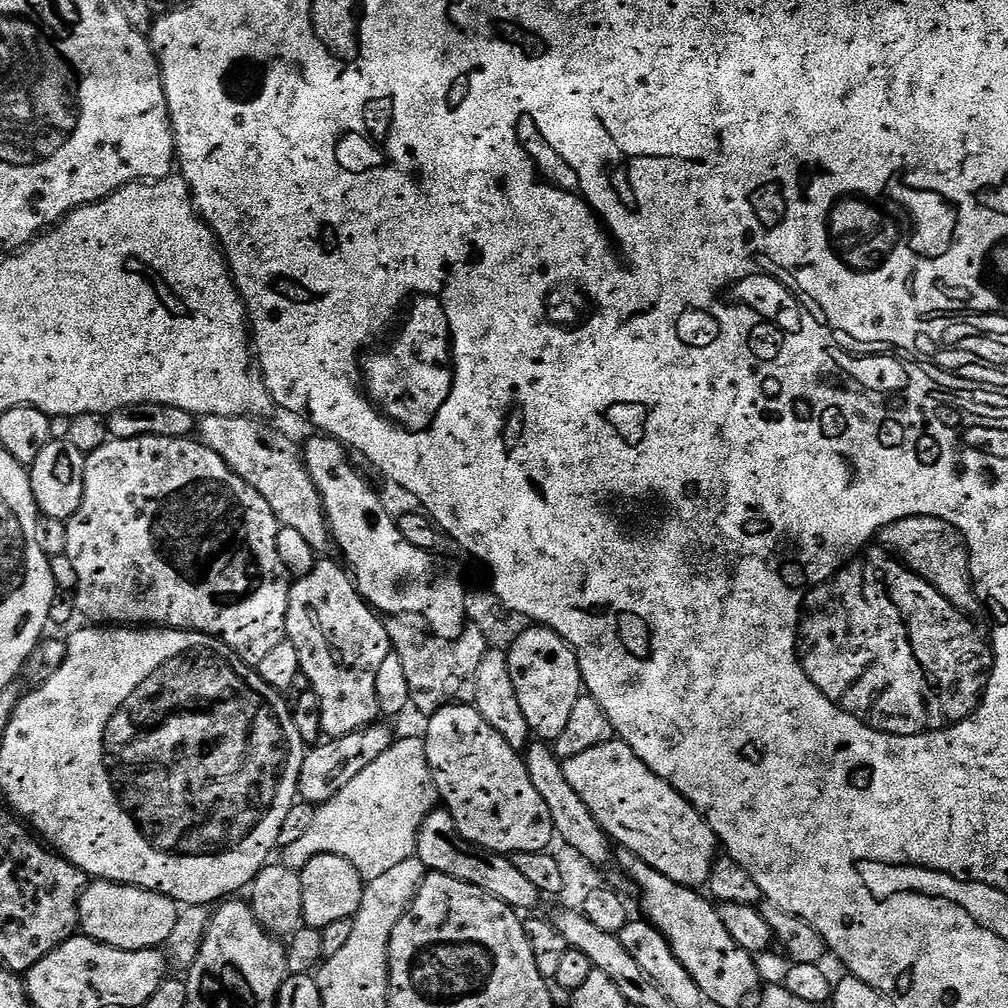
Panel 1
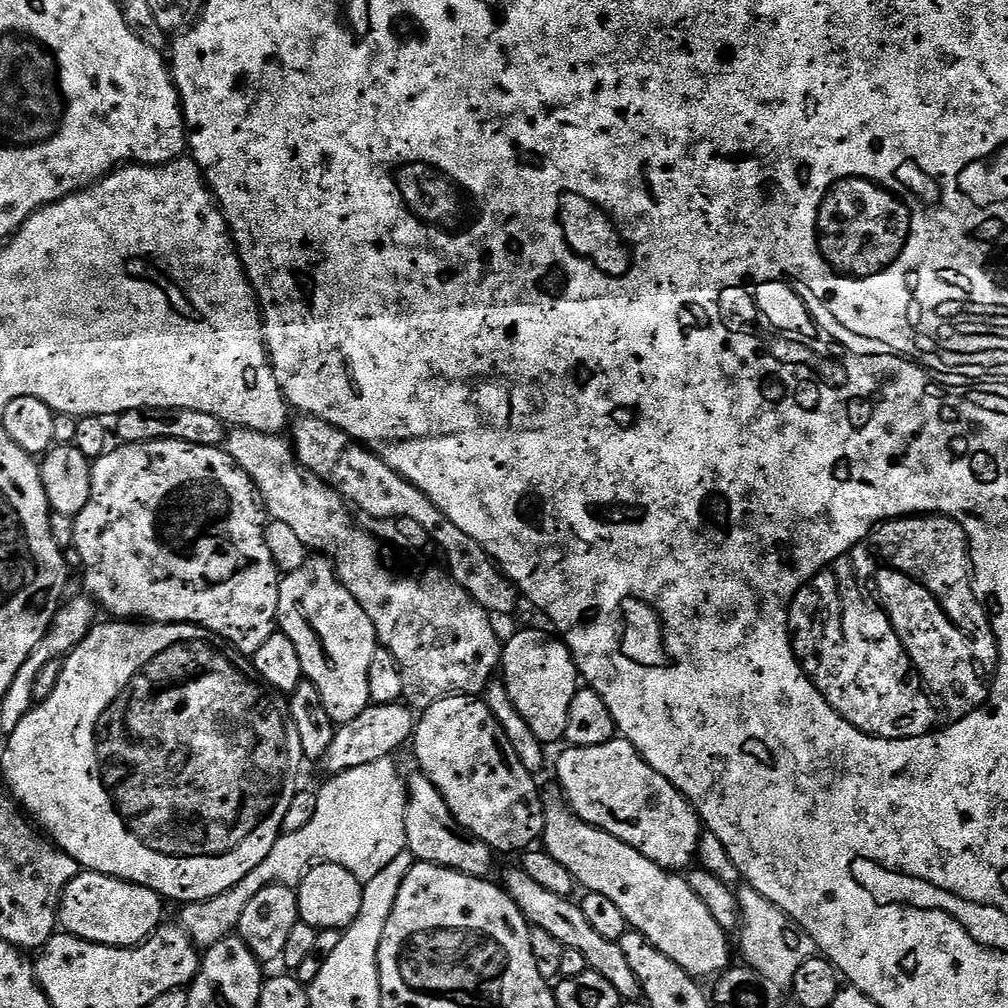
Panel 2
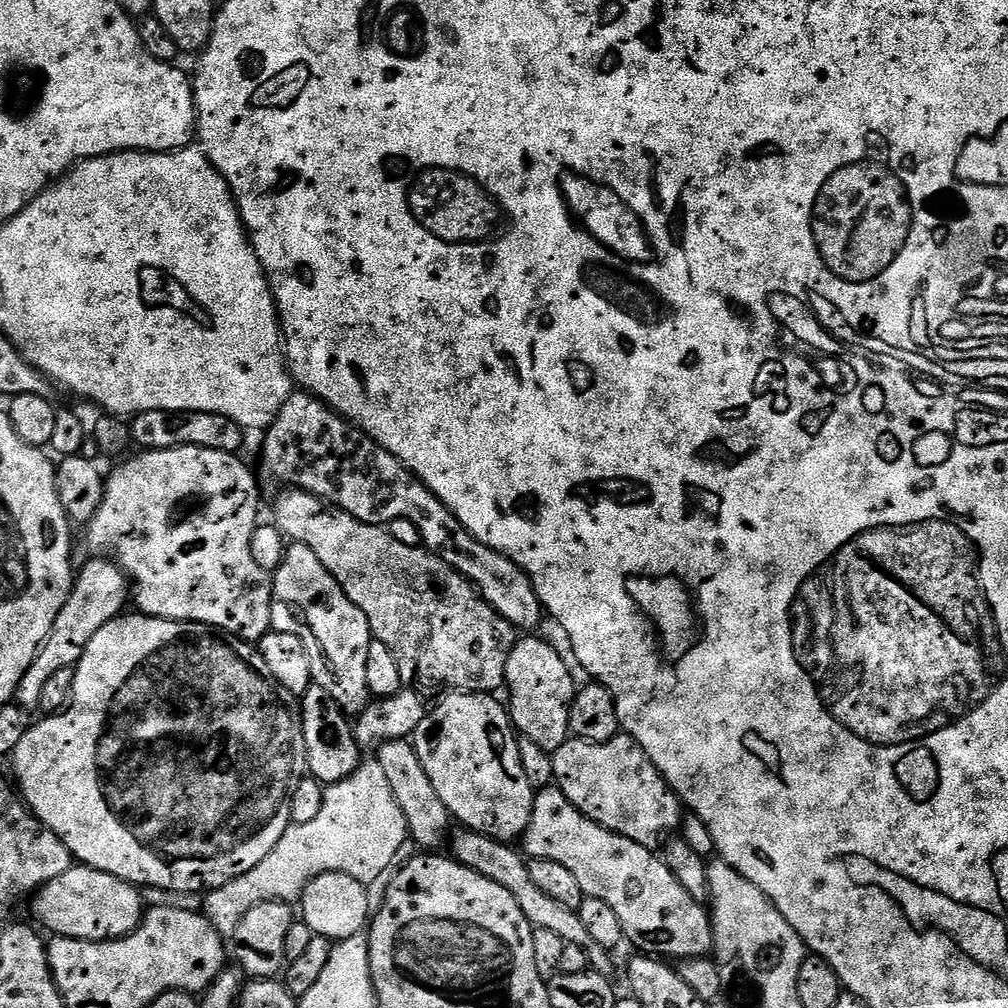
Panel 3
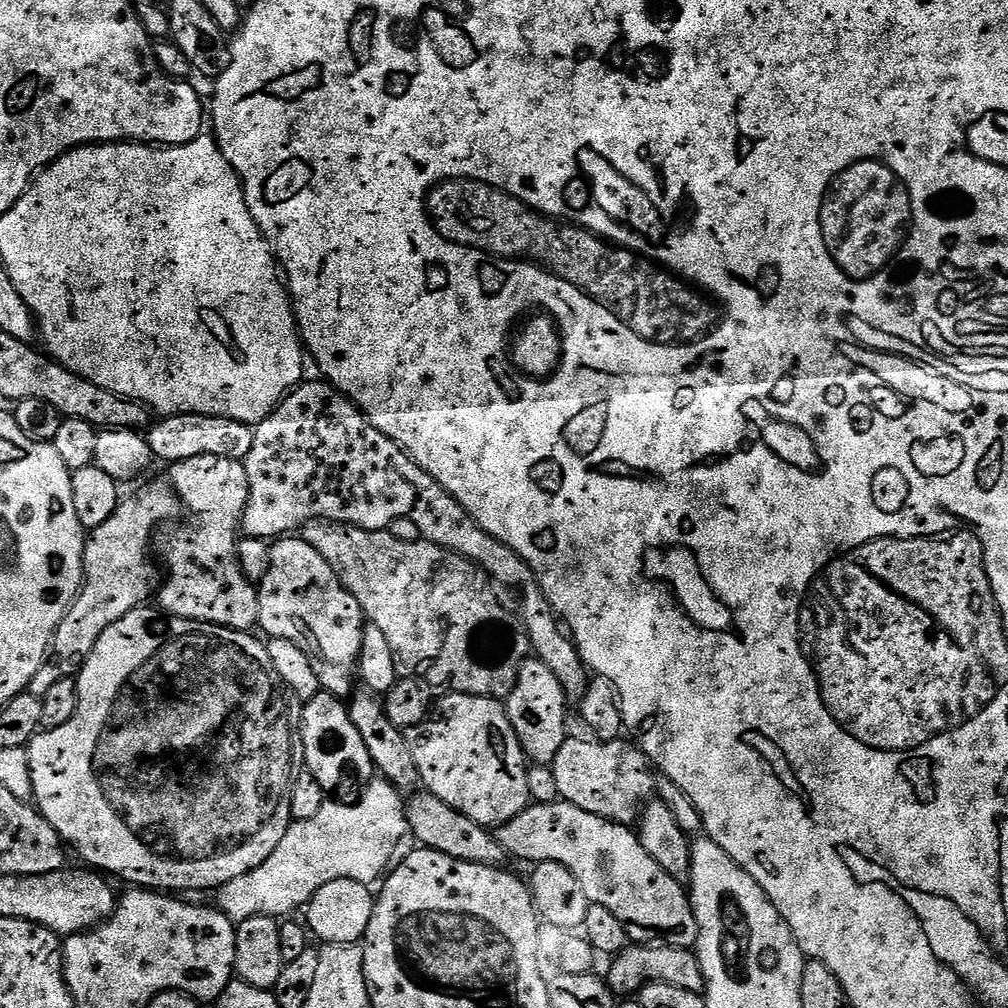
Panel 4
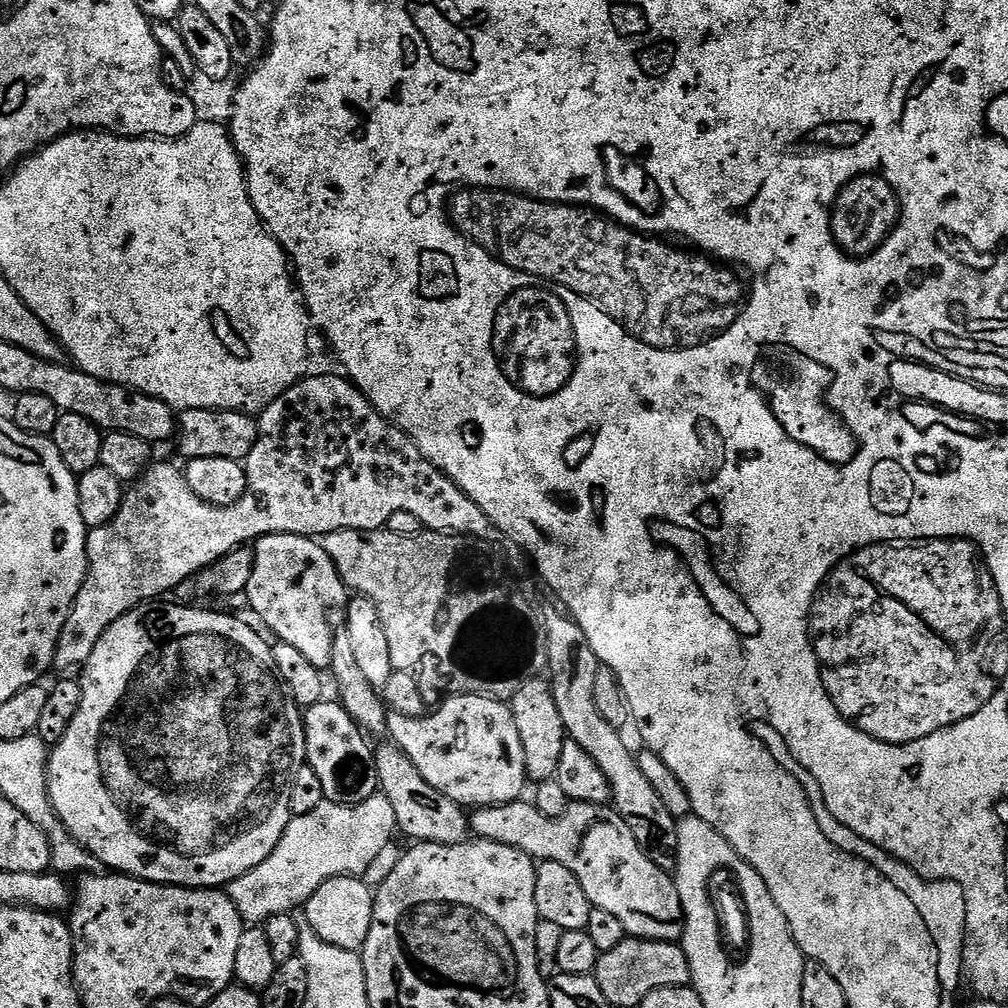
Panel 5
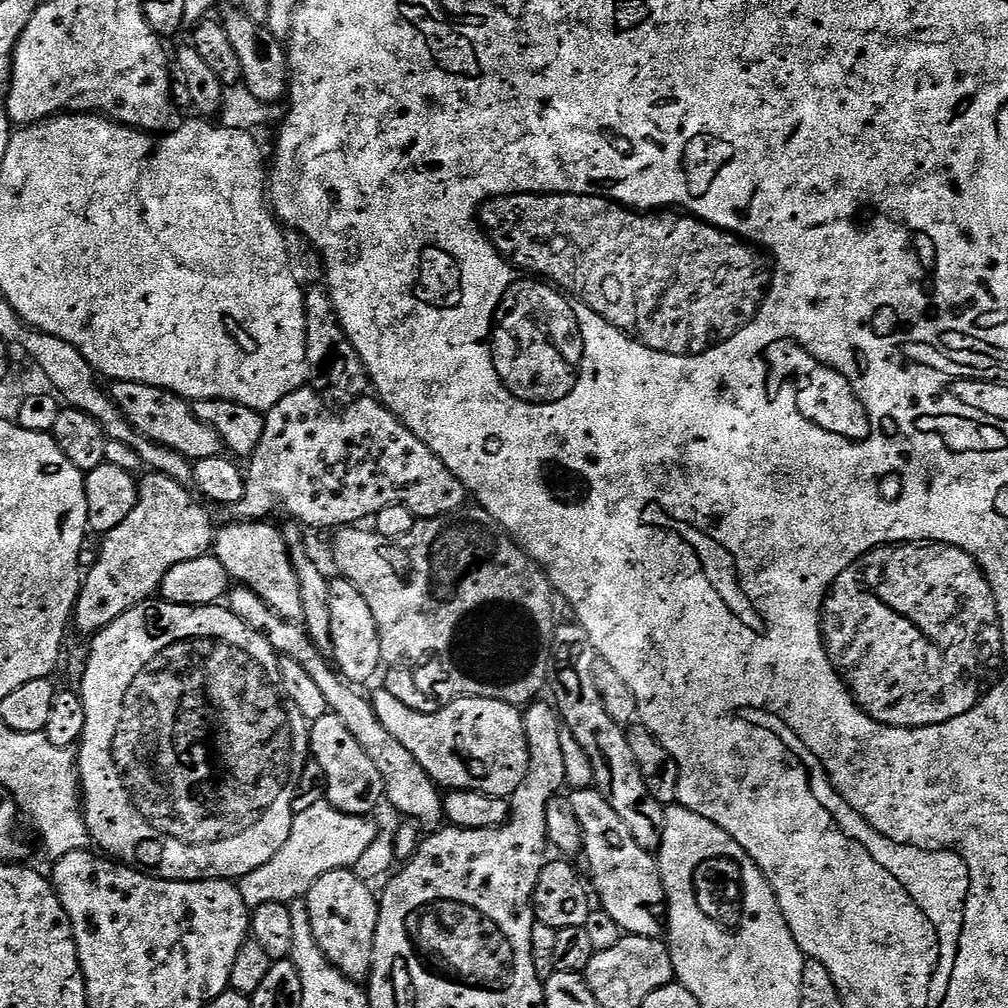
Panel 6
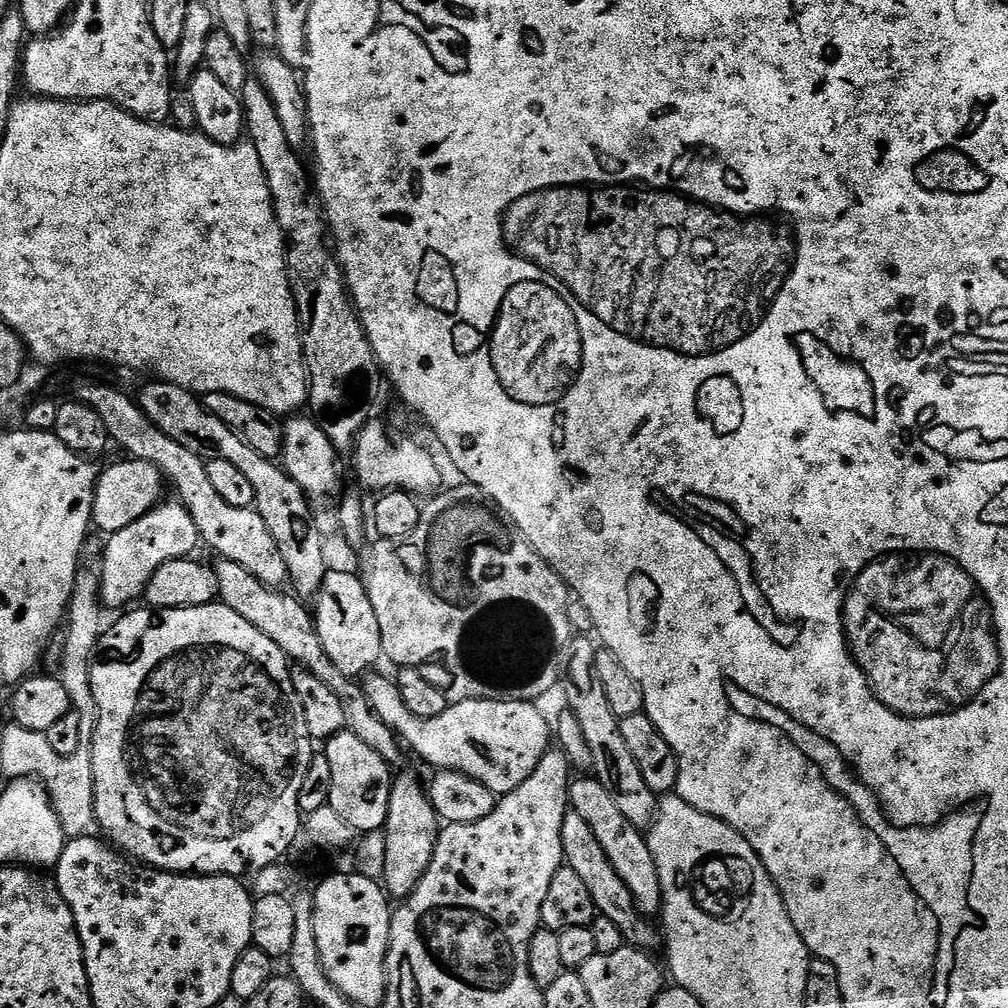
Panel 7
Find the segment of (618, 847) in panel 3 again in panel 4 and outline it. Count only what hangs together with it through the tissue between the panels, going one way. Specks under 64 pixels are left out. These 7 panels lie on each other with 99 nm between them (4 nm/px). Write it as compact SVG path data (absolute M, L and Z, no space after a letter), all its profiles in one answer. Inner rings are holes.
M557 798L551 804L529 803L522 814L495 829L494 835L513 861L532 860L533 865L558 862L566 866L586 890L589 902L606 906L626 926L629 941L695 949L698 922L685 885L674 882L646 854L639 835L629 825L615 824Z

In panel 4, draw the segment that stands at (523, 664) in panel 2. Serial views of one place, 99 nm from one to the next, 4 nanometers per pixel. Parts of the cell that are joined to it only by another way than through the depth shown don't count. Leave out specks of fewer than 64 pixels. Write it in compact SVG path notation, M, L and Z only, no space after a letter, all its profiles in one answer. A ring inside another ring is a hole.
M529 658L520 667L516 685L506 697L506 707L510 726L522 746L525 757L533 765L551 766L554 758L558 758L558 750L562 750L568 732L568 707L570 701L564 695L562 682L554 678L554 670L540 660Z

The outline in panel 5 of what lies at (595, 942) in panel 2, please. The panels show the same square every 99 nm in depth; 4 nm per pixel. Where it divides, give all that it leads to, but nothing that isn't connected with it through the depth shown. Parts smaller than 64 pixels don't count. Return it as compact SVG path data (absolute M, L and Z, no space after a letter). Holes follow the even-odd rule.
M380 742L375 745L374 751L380 779L379 791L388 799L390 806L394 806L396 827L409 836L409 841L422 844L463 844L469 839L470 829L465 809L446 798L446 794L434 790L434 786L430 786L430 782L418 774L418 766L410 762L408 755L397 744Z

